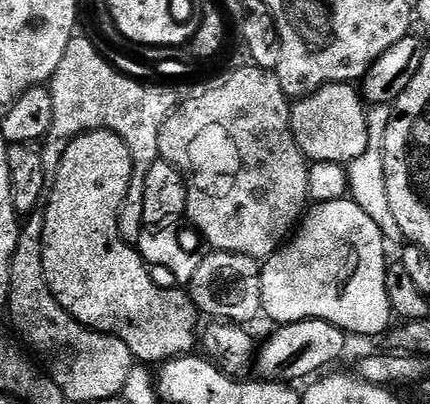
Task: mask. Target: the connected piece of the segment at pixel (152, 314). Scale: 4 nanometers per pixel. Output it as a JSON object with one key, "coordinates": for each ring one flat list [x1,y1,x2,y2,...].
{"coordinates":[[101,128,70,141,44,204,42,272,56,302,76,322,120,338,135,361,158,366,195,351,200,313,189,291,157,284,150,265,122,235,120,213,133,177,132,154,115,132]]}

